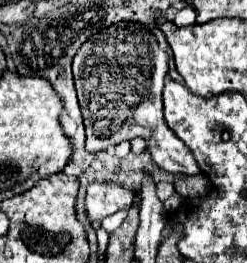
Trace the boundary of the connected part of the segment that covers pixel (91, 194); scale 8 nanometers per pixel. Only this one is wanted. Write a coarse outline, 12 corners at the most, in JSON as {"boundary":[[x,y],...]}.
{"boundary":[[105,183],[89,187],[85,207],[91,221],[105,219]]}

